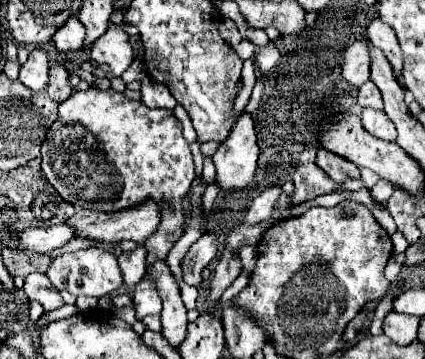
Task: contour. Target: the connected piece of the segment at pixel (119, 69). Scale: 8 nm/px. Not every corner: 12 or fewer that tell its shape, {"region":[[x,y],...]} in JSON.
{"region":[[109,29],[93,43],[91,59],[121,75],[133,61],[129,35]]}

